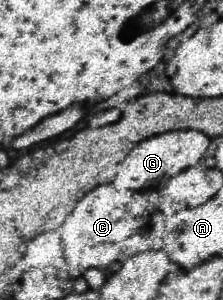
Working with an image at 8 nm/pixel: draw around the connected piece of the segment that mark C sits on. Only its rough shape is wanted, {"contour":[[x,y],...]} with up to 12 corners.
{"contour":[[113,184],[87,192],[59,228],[91,268],[153,242],[155,204]]}

